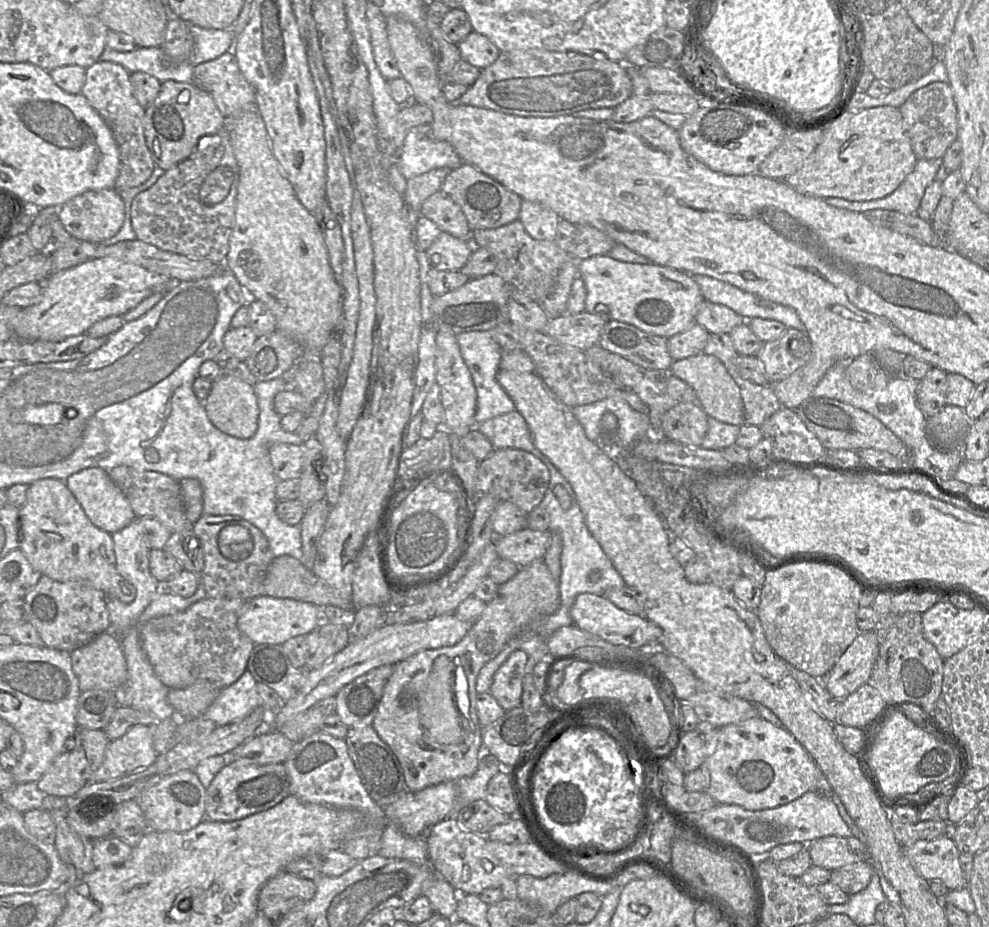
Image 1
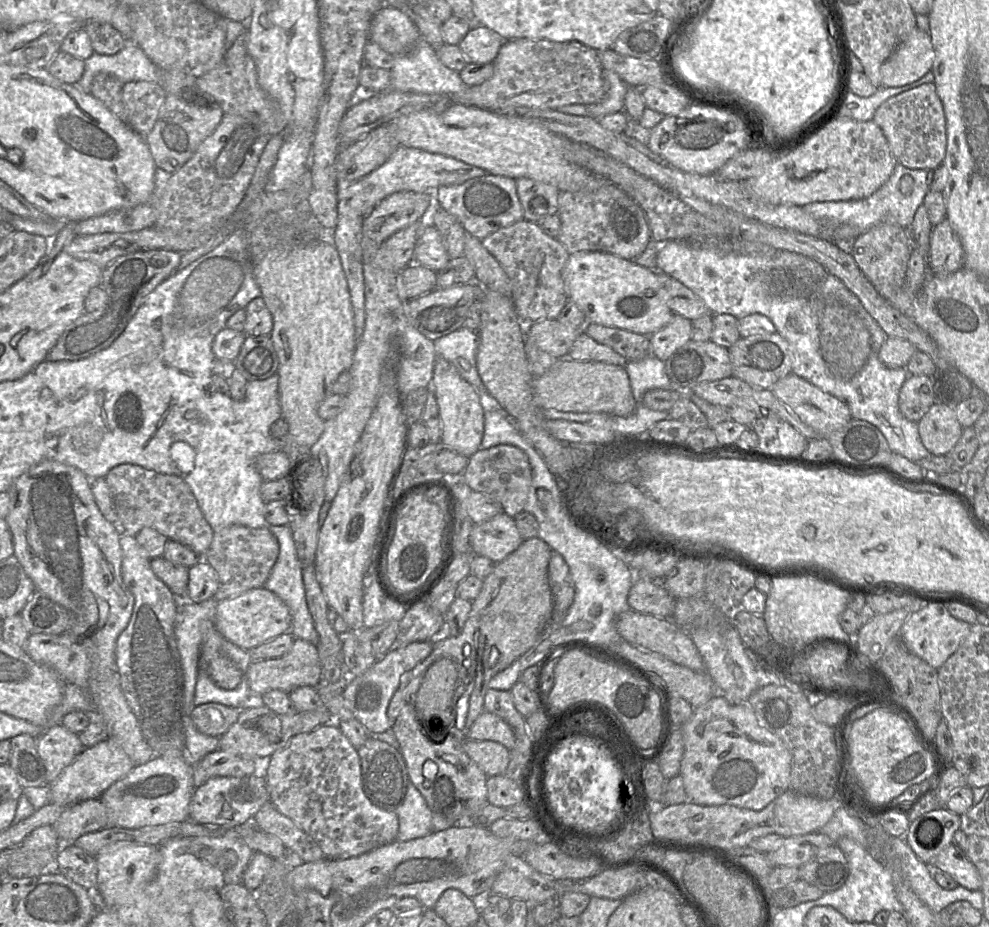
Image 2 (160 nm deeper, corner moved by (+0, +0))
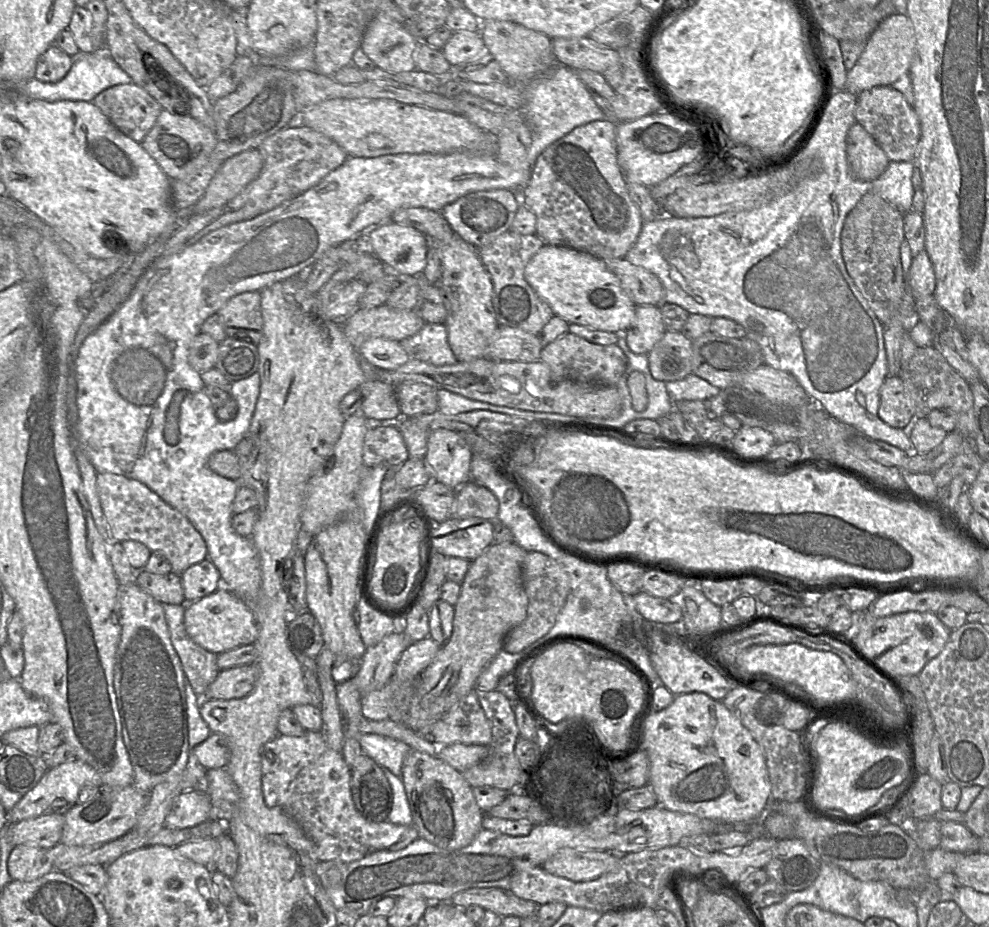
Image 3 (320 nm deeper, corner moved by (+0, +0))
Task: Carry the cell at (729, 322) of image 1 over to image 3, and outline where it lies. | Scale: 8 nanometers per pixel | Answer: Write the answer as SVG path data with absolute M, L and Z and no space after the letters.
M625 258L622 259L602 259L604 260L607 268L614 273L619 279L623 290L636 305L648 304L648 305L661 305L664 302L664 288L660 279L652 272L633 265Z

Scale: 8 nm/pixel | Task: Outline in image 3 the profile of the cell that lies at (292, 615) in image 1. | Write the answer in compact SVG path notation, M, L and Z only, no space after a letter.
M225 586L185 605L184 626L188 636L196 644L214 654L253 644L258 638L259 628L252 609L242 598Z

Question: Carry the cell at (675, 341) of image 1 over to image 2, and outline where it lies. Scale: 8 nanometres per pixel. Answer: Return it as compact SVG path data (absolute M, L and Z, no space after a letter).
M674 314L668 324L649 336L650 354L665 362L691 340L691 331L691 320Z

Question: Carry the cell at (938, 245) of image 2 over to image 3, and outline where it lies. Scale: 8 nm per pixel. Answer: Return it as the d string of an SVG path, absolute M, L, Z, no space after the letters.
M921 251L913 258L907 274L907 285L915 298L927 297L934 294L936 277L933 264L926 252Z

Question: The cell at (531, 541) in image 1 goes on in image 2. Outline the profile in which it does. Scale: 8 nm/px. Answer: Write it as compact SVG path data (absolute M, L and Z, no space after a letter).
M504 512L474 524L469 536L471 551L489 558L494 564L515 551L523 540L514 519Z

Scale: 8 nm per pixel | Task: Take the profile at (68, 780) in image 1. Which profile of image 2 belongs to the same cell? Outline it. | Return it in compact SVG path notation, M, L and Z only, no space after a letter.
M60 724L47 728L35 739L37 753L45 767L45 786L52 784L84 750L78 735Z

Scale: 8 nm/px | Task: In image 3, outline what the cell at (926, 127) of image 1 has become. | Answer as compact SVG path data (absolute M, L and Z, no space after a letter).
M877 86L857 95L855 118L873 137L890 161L915 161L921 135L919 118L913 106L891 86Z

